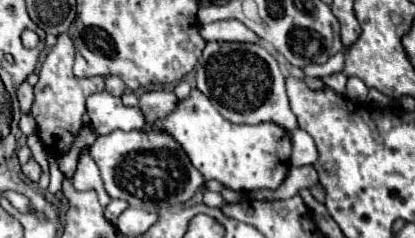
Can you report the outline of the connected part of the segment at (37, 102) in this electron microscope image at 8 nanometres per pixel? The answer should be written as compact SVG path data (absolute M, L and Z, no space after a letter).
M60 34L56 46L50 48L46 60L42 62L40 68L40 80L34 86L34 104L32 104L32 116L38 122L40 136L44 138L46 146L46 136L50 138L50 150L56 154L66 154L74 138L78 136L78 130L82 128L82 116L86 112L86 98L88 94L102 92L104 90L104 78L94 76L94 78L76 78L72 74L72 64L74 64L74 46L68 34Z

